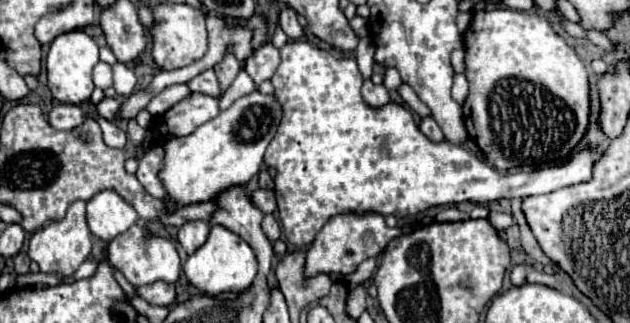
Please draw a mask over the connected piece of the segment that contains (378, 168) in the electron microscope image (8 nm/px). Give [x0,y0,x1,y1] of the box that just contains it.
[264,39,602,247]

